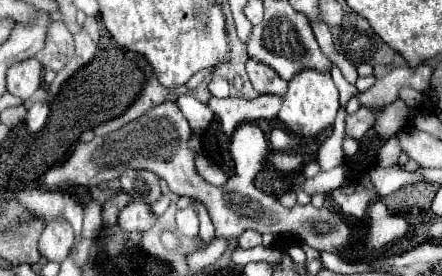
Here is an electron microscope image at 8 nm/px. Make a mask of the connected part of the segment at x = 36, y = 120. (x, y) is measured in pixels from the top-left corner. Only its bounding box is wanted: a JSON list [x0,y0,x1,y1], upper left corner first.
[25,102,49,134]

